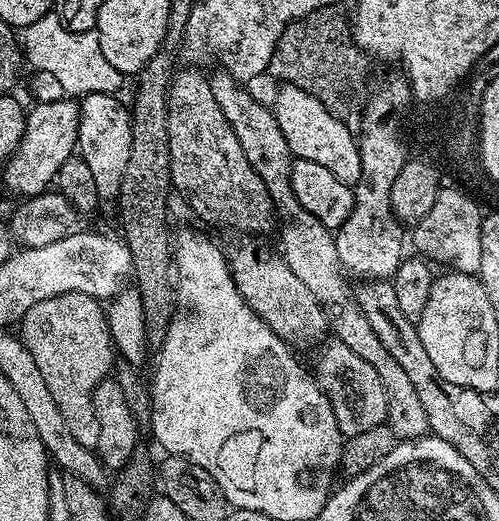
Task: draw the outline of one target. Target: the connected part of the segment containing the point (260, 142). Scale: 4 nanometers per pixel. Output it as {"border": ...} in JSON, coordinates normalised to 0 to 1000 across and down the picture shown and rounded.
{"border":[[[435,136],[419,148],[423,182],[431,182],[431,198],[439,198],[439,213],[455,221],[455,236],[463,236],[463,251],[479,267],[479,282],[495,298],[495,313],[511,321],[511,336],[527,344],[535,367],[543,374],[543,390],[551,411],[553,430],[563,440],[563,480],[559,491],[591,520],[593,532],[631,568],[631,578],[647,593],[649,610],[655,612],[661,641],[679,656],[693,660],[709,674],[711,681],[725,687],[752,706],[760,720],[762,735],[770,743],[770,758],[776,764],[774,816],[786,827],[790,845],[798,848],[828,846],[834,841],[854,837],[862,829],[856,812],[856,789],[818,726],[790,687],[784,674],[770,666],[760,647],[727,605],[725,593],[715,582],[713,568],[695,555],[669,441],[655,438],[599,382],[591,382],[591,367],[583,359],[583,321],[591,307],[579,292],[573,267],[559,248],[549,211],[531,202],[521,202],[485,157],[473,155],[463,142]]]}

